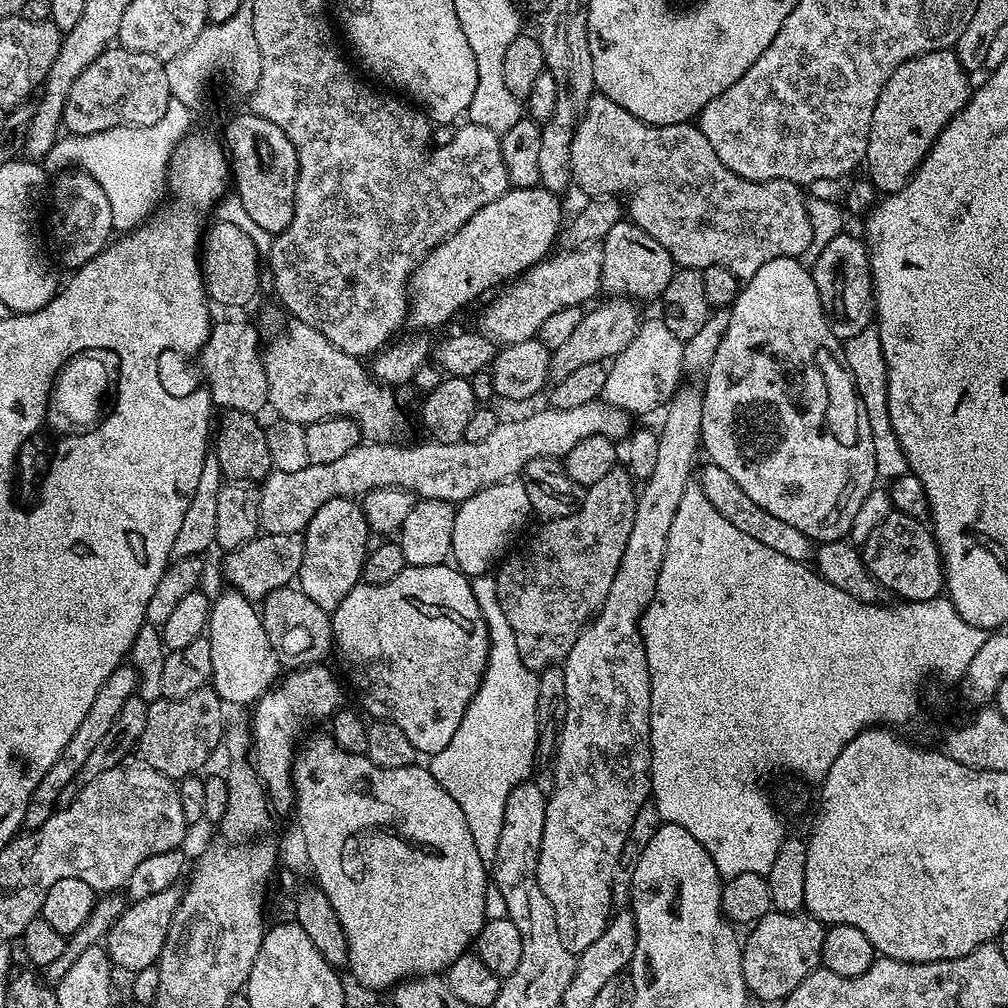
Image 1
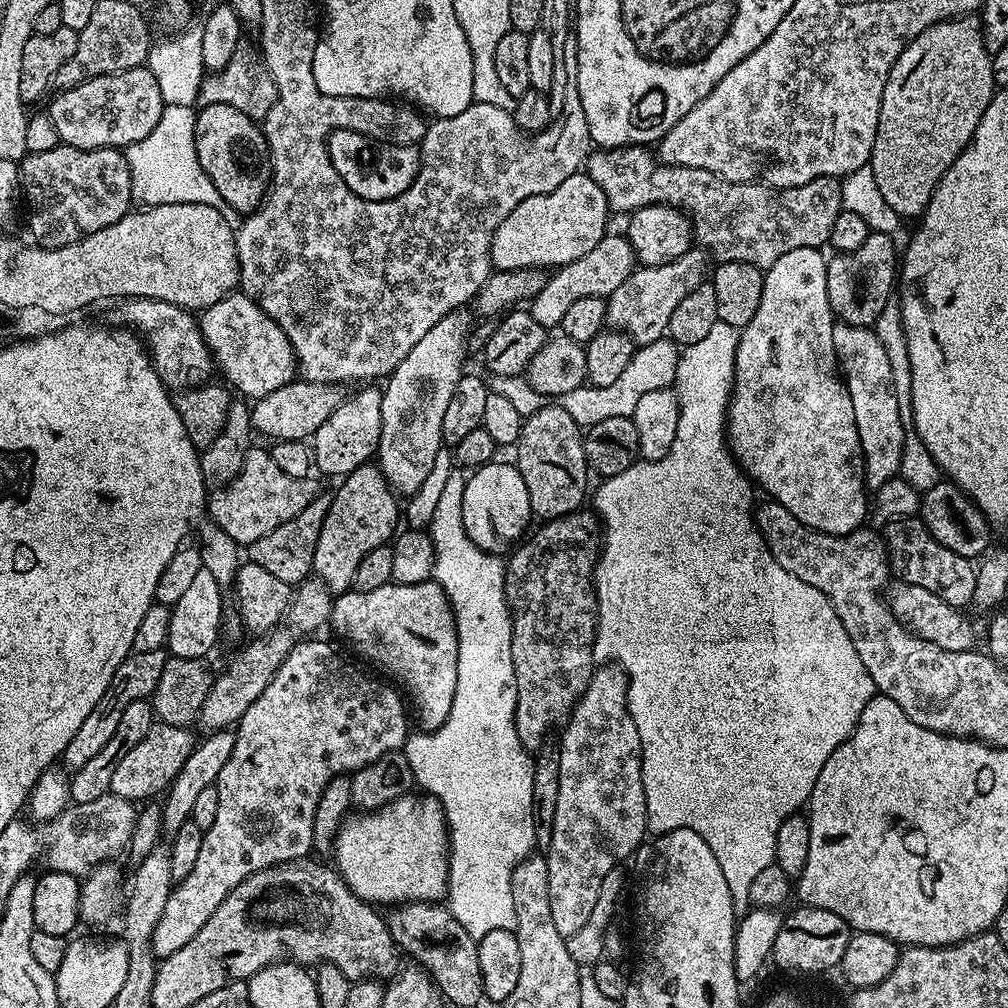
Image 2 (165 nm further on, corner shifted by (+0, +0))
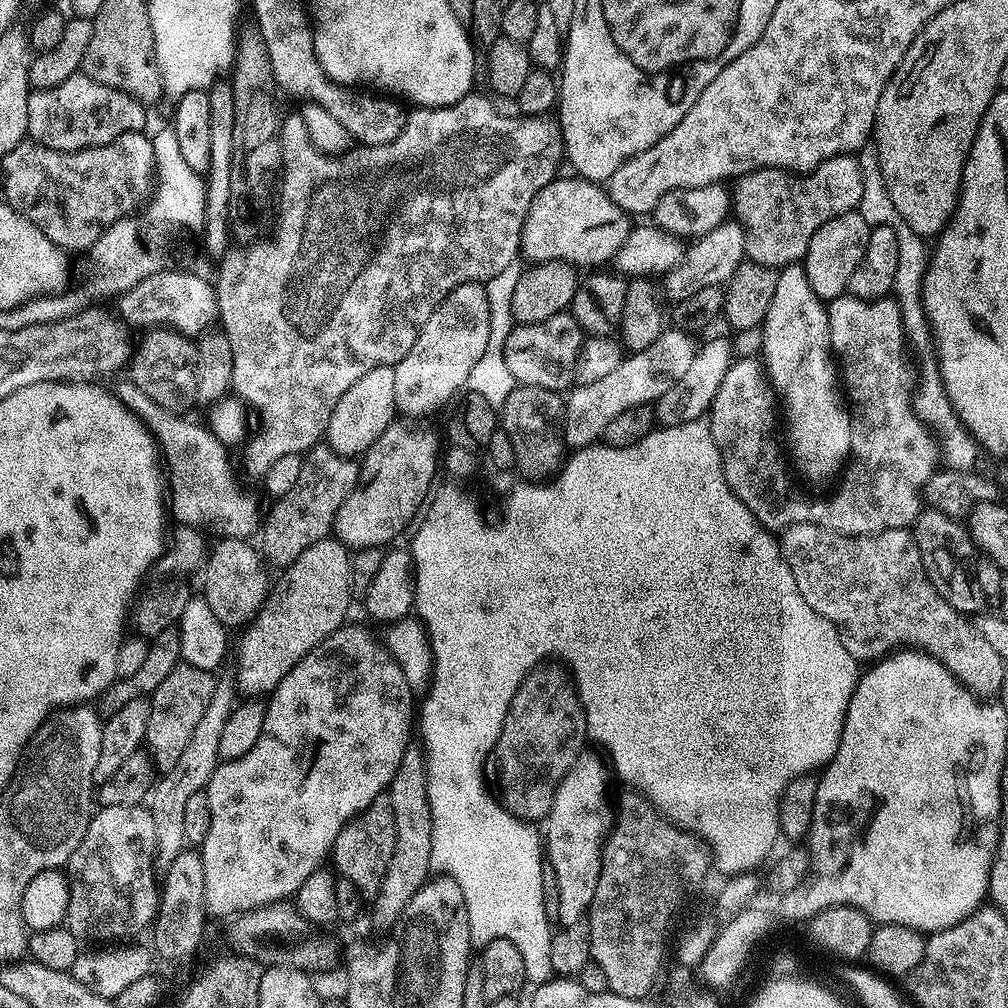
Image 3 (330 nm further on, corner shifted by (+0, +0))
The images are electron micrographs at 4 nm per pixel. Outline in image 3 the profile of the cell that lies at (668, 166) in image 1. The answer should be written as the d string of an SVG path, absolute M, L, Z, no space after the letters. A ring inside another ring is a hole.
M855 155L835 156L822 162L807 174L793 174L782 168L760 168L757 172L747 172L739 177L731 189L731 211L734 220L744 229L744 255L751 263L765 264L767 268L787 268L790 264L803 261L810 246L810 238L830 218L838 214L859 209L862 202L862 170Z

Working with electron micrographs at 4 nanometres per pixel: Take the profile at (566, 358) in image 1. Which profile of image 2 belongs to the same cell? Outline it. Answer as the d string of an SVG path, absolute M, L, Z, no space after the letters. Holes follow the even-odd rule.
M694 246L674 262L654 267L637 267L622 285L606 298L605 323L615 331L629 334L640 346L663 339L675 307L682 302L687 293L705 281L710 266L708 260L710 261L709 255L702 248Z

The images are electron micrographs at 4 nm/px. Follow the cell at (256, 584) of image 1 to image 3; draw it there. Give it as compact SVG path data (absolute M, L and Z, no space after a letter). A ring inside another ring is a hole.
M327 446L311 449L304 456L298 482L294 482L290 494L279 497L273 503L276 505L269 512L267 509L263 517L258 540L262 545L265 561L269 565L277 564L278 569L284 570L307 547L328 538L332 532L332 524L336 520L336 512L356 488L359 477L360 465L355 459L340 456L333 448Z

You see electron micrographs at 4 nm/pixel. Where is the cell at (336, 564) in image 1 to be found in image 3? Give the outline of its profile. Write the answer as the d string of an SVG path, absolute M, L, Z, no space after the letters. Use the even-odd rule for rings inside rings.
M404 422L392 423L382 438L364 453L359 461L360 477L356 488L336 512L332 532L349 550L391 545L391 540L421 515L433 491L436 468L438 472L436 436L432 432L415 432L400 423Z

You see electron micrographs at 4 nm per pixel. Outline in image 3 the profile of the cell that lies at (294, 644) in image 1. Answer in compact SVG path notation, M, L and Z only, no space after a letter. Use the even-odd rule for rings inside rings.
M220 538L215 542L217 544L210 548L202 568L202 573L204 572L202 595L210 610L214 610L218 622L222 622L229 630L235 630L236 627L239 629L253 620L263 606L270 589L267 572L269 569L266 567L261 549L255 543L252 545L248 540L231 538Z

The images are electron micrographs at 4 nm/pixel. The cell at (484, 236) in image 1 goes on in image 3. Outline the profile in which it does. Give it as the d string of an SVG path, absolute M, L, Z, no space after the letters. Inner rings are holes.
M575 174L568 177L551 180L534 198L530 210L526 214L524 229L520 235L520 250L523 259L532 264L541 264L551 260L565 260L577 269L592 270L615 257L616 251L622 247L628 233L631 232L632 222L627 213L624 213L612 199L607 191L597 181L585 180Z

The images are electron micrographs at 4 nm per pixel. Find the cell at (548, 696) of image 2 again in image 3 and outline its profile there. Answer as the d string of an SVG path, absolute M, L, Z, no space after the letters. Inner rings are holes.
M556 662L528 672L506 710L504 725L498 734L498 742L494 749L496 780L500 783L499 795L502 797L505 809L520 820L543 821L554 802L554 794L560 785L560 780L570 770L572 763L585 751L584 740L586 741L587 736L584 707L580 705L573 677Z

